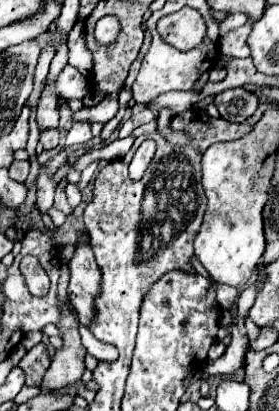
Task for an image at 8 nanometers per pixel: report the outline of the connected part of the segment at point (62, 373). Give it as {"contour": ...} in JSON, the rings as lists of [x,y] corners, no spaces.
{"contour":[[[61,265],[61,279],[59,279],[59,301],[61,301],[61,313],[63,319],[57,325],[61,329],[63,349],[55,353],[51,359],[51,365],[43,377],[41,387],[43,389],[61,389],[65,385],[77,383],[85,371],[85,347],[81,345],[79,331],[77,331],[77,319],[71,315],[71,311],[65,307],[67,297],[67,283],[69,283],[69,267]]]}

